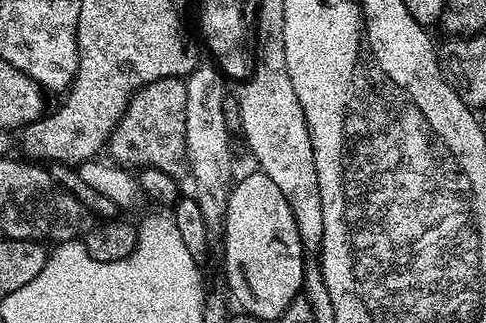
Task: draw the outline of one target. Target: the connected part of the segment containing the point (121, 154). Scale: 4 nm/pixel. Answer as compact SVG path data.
M166 77L144 85L132 97L123 118L111 132L110 160L117 166L157 168L176 179L188 176L185 147L185 91L187 82L181 77Z

